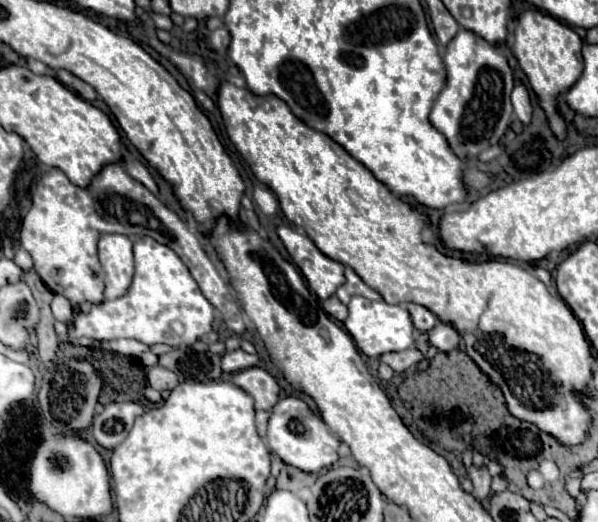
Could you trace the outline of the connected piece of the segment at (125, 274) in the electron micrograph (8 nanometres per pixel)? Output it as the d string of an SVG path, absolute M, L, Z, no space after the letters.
M103 235L99 239L99 261L105 271L105 299L127 293L133 279L133 245L127 235Z

